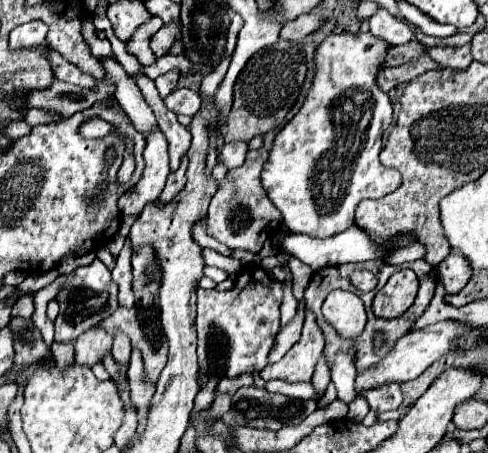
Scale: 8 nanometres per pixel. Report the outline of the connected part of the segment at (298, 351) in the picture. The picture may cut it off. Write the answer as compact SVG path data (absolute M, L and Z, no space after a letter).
M305 310L305 324L301 340L277 362L261 370L263 380L285 380L285 382L311 382L315 364L323 354L325 338L315 322L315 314Z

